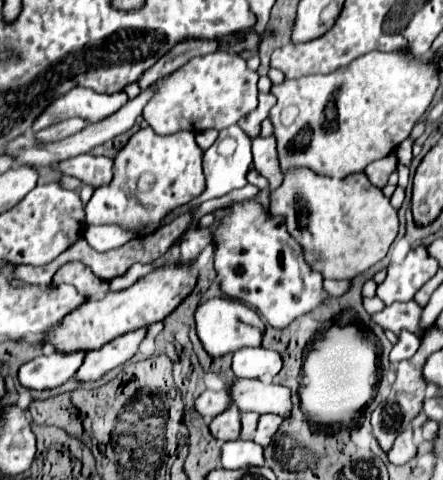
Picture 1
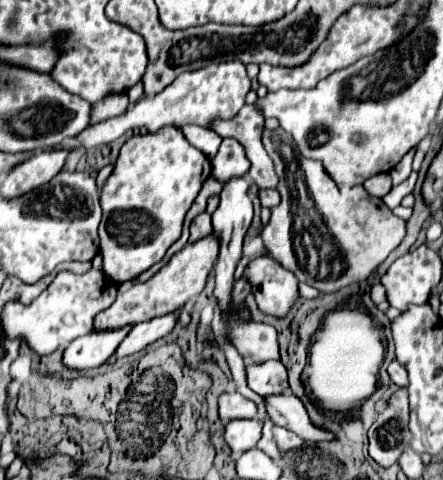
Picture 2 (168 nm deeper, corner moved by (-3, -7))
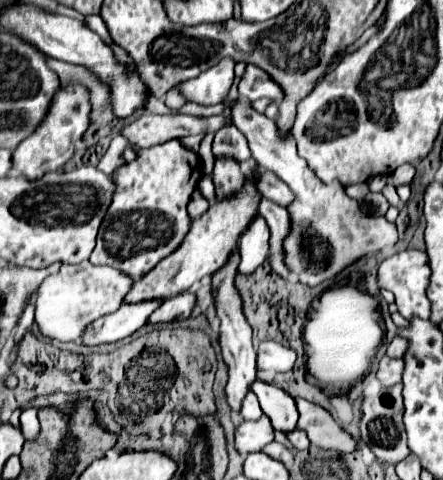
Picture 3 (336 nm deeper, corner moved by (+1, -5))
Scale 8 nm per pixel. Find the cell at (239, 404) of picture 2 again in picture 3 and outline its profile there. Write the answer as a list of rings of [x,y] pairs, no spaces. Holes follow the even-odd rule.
[[[251,391],[245,401],[243,401],[243,407],[241,407],[241,415],[243,419],[247,421],[257,421],[263,413],[261,413],[261,407],[259,407],[259,401],[257,401],[257,395]]]

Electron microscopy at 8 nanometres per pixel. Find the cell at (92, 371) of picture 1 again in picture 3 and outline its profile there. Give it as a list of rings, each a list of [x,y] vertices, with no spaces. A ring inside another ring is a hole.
[[[185,291],[185,293],[177,293],[169,299],[163,301],[163,305],[151,313],[149,317],[149,325],[157,325],[157,323],[171,323],[171,321],[179,321],[179,319],[187,319],[191,315],[195,307],[195,295]]]

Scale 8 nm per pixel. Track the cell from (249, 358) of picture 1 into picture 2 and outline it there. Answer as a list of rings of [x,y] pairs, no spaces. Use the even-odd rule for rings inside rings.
[[[265,361],[265,363],[255,363],[247,367],[247,385],[251,391],[257,395],[271,395],[271,393],[281,393],[287,389],[287,373],[283,367],[277,371],[281,365],[279,361]]]

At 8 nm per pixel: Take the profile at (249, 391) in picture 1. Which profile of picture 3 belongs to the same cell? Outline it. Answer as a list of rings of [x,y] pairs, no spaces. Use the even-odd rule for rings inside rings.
[[[297,399],[297,409],[299,409],[297,427],[307,431],[311,445],[343,453],[353,453],[357,449],[357,441],[335,423],[329,411],[307,399]]]

